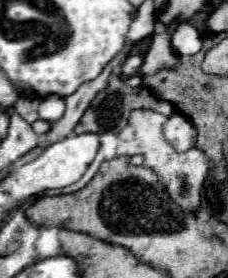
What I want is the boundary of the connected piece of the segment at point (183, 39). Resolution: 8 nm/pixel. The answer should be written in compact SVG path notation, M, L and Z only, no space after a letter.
M181 23L173 33L173 49L177 55L195 55L201 51L201 37L189 23Z

